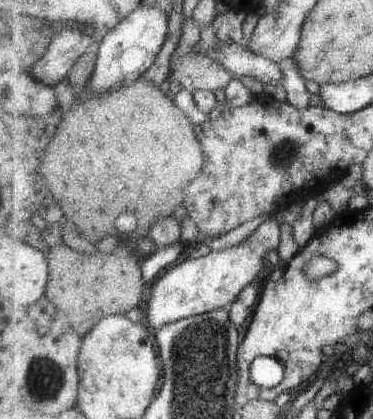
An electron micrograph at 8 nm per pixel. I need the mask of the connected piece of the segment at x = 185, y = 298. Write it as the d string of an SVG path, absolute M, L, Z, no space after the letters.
M277 216L265 220L244 242L235 247L227 247L224 250L211 251L210 254L197 259L185 259L183 263L175 266L169 273L162 277L158 284L153 286L149 299L149 311L145 322L157 332L163 326L169 325L179 320L190 318L191 316L205 316L206 313L231 307L239 299L243 290L259 279L270 264L267 260L269 251L281 247L281 223L277 221Z

